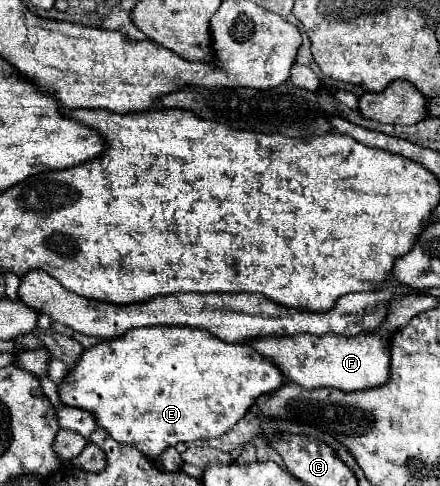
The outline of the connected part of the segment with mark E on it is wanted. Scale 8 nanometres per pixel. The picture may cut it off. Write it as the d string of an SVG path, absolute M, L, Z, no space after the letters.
M146 327L86 349L60 385L60 399L64 405L90 411L110 437L120 443L134 443L154 461L166 447L180 441L224 435L250 411L260 395L268 395L282 385L282 371L246 343L226 343L198 327Z

